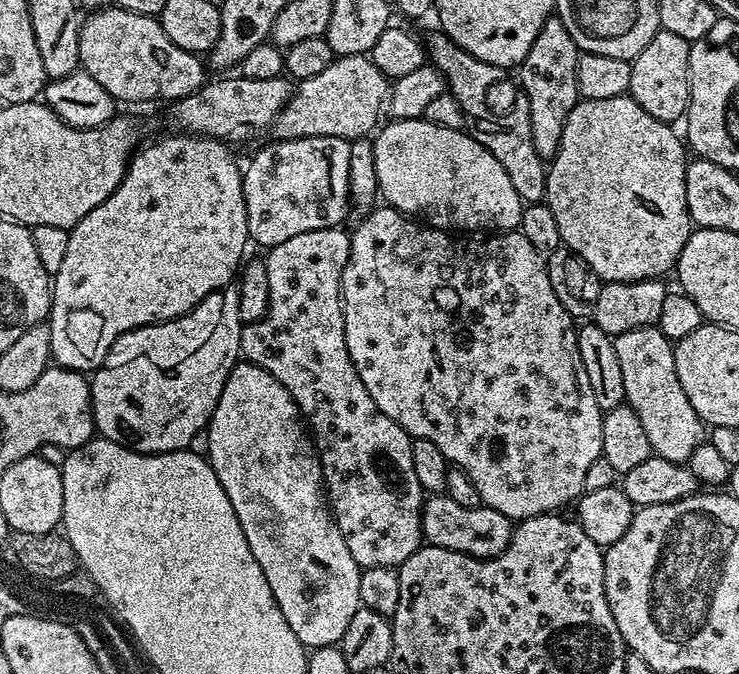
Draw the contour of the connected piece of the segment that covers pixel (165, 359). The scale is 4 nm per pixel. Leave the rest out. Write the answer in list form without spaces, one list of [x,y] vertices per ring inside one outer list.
[[[223,291],[211,292],[185,315],[176,316],[172,320],[161,321],[158,324],[147,324],[120,334],[111,344],[103,365],[113,369],[132,362],[134,358],[147,357],[154,365],[168,371],[181,362],[186,362],[187,358],[195,354],[211,337],[212,331],[215,331],[215,327],[218,326],[219,319],[222,318],[223,297]]]

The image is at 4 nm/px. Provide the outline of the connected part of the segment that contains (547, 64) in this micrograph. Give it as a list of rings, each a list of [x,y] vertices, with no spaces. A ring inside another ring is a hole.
[[[549,18],[542,30],[538,30],[538,38],[534,38],[530,54],[526,54],[524,63],[519,65],[518,83],[528,109],[527,127],[532,128],[530,143],[537,147],[538,154],[543,158],[556,155],[566,118],[572,107],[578,103],[580,91],[576,81],[577,59],[578,49],[574,38],[570,38],[570,30],[566,30],[560,19]]]

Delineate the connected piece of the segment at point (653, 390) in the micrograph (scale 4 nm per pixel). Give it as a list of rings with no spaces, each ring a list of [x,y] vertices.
[[[649,326],[623,332],[613,339],[612,345],[618,354],[618,366],[622,366],[624,399],[634,414],[642,418],[653,453],[675,464],[684,464],[697,446],[705,443],[706,425],[694,406],[690,406],[682,382],[678,382],[673,341],[667,340],[659,327]]]

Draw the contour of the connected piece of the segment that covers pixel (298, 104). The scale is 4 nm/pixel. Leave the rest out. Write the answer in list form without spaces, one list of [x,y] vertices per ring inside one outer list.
[[[367,55],[333,59],[332,64],[322,70],[322,74],[299,81],[297,88],[300,89],[297,92],[295,89],[288,105],[275,121],[276,140],[337,136],[351,142],[367,137],[381,123],[380,111],[383,108],[385,111],[390,100],[389,77]]]

